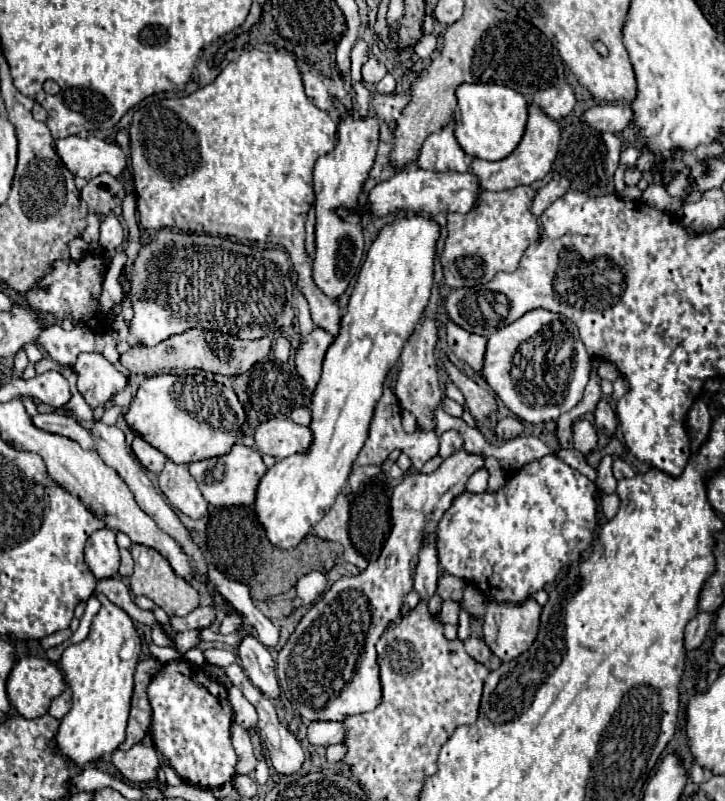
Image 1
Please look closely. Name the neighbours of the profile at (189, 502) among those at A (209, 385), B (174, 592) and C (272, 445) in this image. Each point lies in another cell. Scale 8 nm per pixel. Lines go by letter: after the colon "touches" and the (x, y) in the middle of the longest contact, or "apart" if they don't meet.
A: touches (178, 463)
B: apart
C: apart

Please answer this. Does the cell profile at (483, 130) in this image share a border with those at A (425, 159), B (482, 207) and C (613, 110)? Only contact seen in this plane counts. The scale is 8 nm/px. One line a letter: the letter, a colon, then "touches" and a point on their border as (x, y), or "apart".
A: touches (458, 141)
B: apart
C: apart

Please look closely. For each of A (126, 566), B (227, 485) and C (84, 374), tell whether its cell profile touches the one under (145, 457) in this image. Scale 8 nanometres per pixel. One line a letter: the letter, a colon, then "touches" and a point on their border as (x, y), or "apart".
A: apart
B: apart
C: apart

